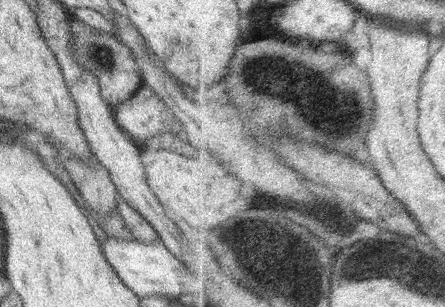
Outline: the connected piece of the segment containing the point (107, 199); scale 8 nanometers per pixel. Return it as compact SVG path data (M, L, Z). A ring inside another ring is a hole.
M90 155L88 161L82 161L78 157L67 157L64 161L78 193L94 213L110 215L117 210L115 196L118 192L111 181L110 173L95 155Z

